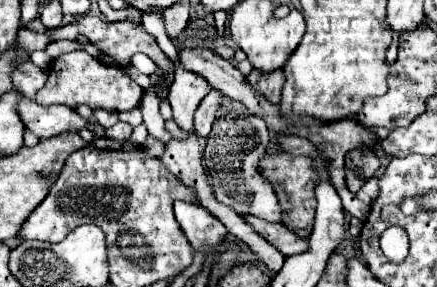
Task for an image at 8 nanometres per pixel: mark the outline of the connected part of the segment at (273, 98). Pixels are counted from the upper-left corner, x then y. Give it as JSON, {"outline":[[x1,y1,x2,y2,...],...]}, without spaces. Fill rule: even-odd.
{"outline":[[275,70,267,76,263,76,261,72,251,72,247,76,247,82,253,86,253,90,257,94,261,94,263,98,267,98,271,104,279,104,281,100,281,88,283,88,283,82,285,82,285,76,283,76,283,70]]}

